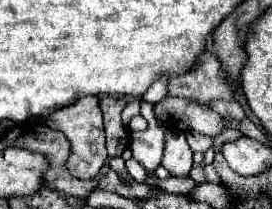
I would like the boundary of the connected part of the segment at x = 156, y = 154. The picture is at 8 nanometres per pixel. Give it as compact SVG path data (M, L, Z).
M141 98L140 114L147 120L148 128L145 132L133 132L129 148L133 158L147 170L153 172L161 164L163 154L163 136L167 129L156 118L153 104Z

